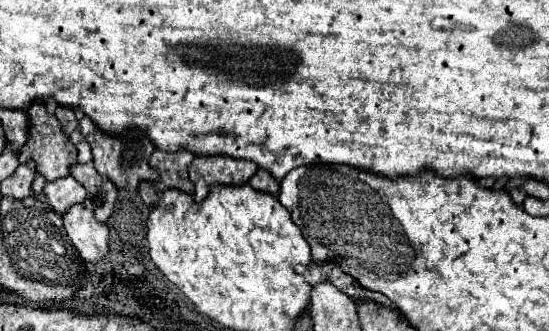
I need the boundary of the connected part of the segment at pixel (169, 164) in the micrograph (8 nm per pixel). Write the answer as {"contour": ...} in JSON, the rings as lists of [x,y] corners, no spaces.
{"contour":[[[153,151],[151,155],[151,167],[157,169],[159,179],[151,187],[149,183],[139,187],[141,199],[161,199],[161,195],[167,189],[181,189],[183,193],[193,195],[195,187],[189,179],[189,163],[193,161],[193,155],[183,151],[183,153],[163,153],[163,151]]]}

